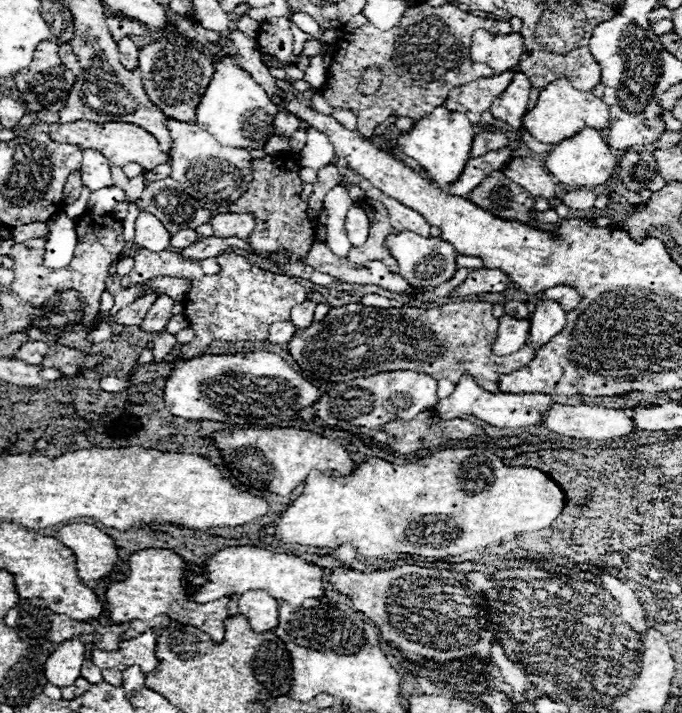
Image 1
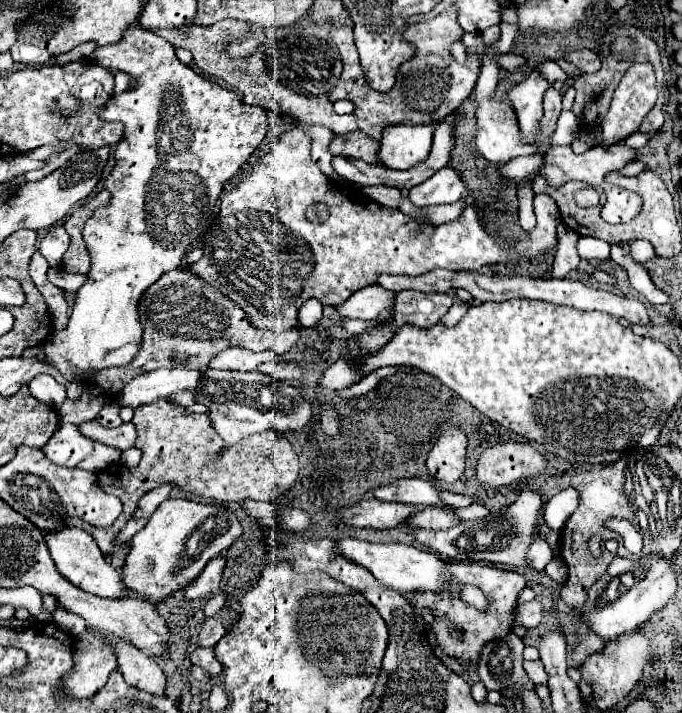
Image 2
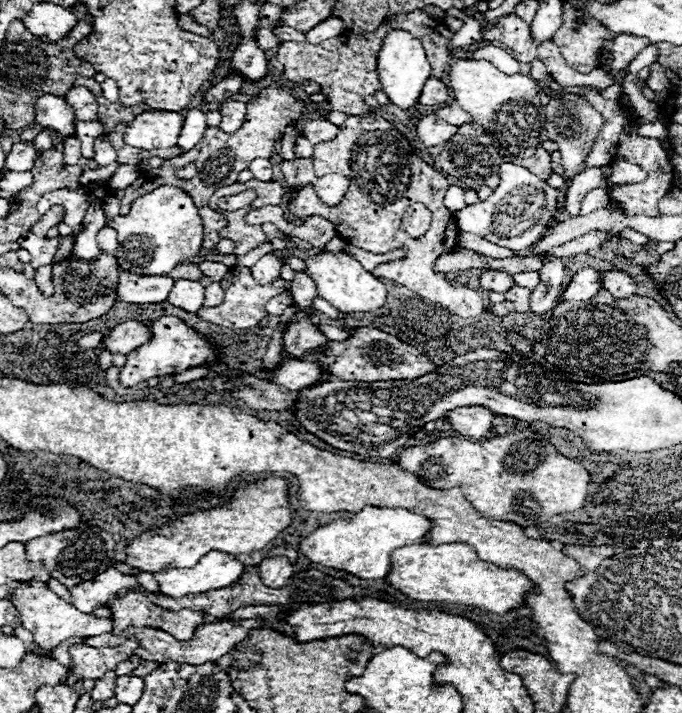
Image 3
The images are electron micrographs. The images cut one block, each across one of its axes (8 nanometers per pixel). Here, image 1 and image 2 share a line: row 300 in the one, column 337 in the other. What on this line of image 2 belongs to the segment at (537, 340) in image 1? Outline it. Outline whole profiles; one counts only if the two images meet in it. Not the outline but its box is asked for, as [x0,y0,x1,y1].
[336,538,450,594]

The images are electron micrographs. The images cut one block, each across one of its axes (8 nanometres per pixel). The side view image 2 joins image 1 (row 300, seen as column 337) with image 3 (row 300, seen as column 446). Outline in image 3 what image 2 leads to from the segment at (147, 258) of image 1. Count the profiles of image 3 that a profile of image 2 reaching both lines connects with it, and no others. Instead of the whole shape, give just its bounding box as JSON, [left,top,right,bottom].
[198,266,286,328]

